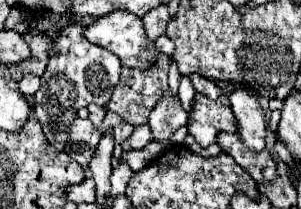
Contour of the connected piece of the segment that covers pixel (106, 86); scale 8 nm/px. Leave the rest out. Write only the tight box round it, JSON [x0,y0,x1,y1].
[34,25,120,151]

